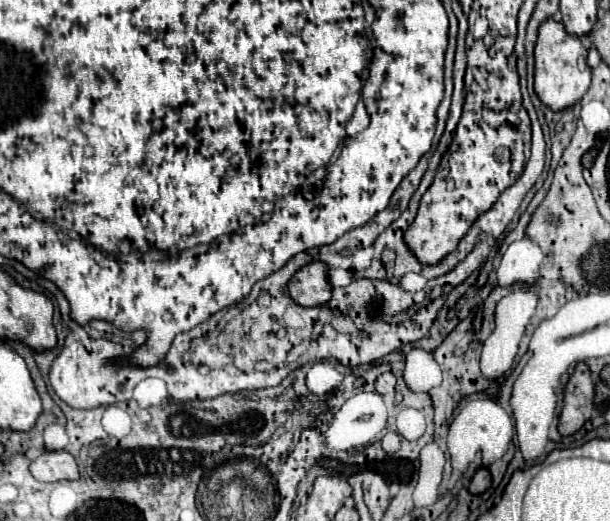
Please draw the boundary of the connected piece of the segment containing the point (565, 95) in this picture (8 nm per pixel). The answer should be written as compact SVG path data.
M553 18L545 20L539 26L539 38L535 46L535 82L533 86L535 86L537 98L545 106L549 106L553 112L575 106L591 86L591 68L587 64L587 50L583 48L577 36L567 34L563 24L555 22Z

